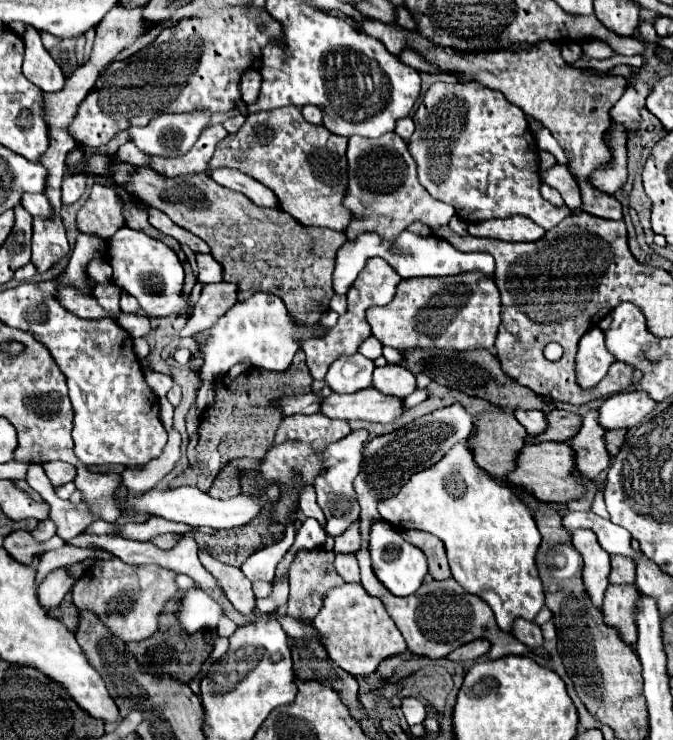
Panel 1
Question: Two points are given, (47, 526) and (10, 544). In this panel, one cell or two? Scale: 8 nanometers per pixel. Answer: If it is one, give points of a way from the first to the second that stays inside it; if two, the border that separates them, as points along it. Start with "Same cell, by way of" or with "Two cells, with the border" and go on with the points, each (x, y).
Two cells, with the border (32, 534), (36, 542), (40, 544), (49, 542), (50, 539), (57, 534)

